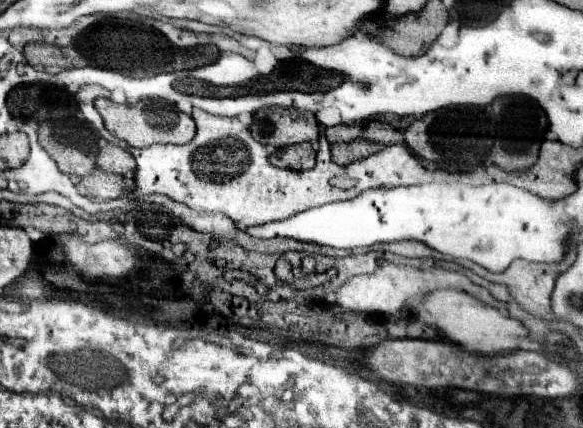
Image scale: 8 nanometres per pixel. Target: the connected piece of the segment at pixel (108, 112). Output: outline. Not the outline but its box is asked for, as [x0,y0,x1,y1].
[95,98,195,148]

